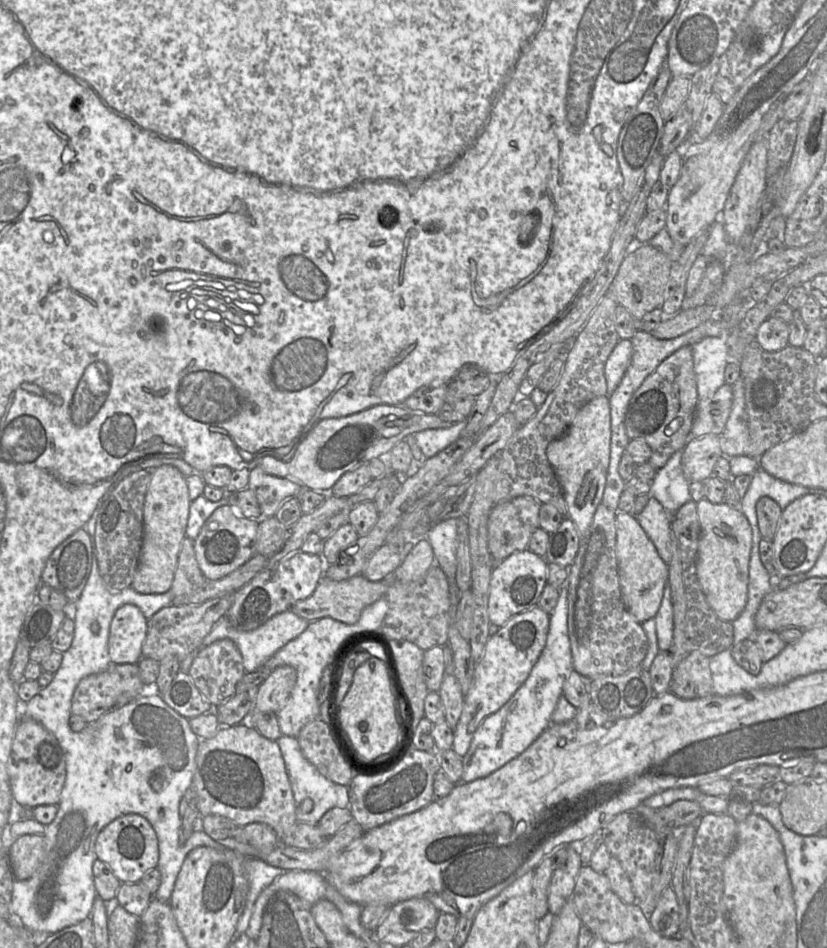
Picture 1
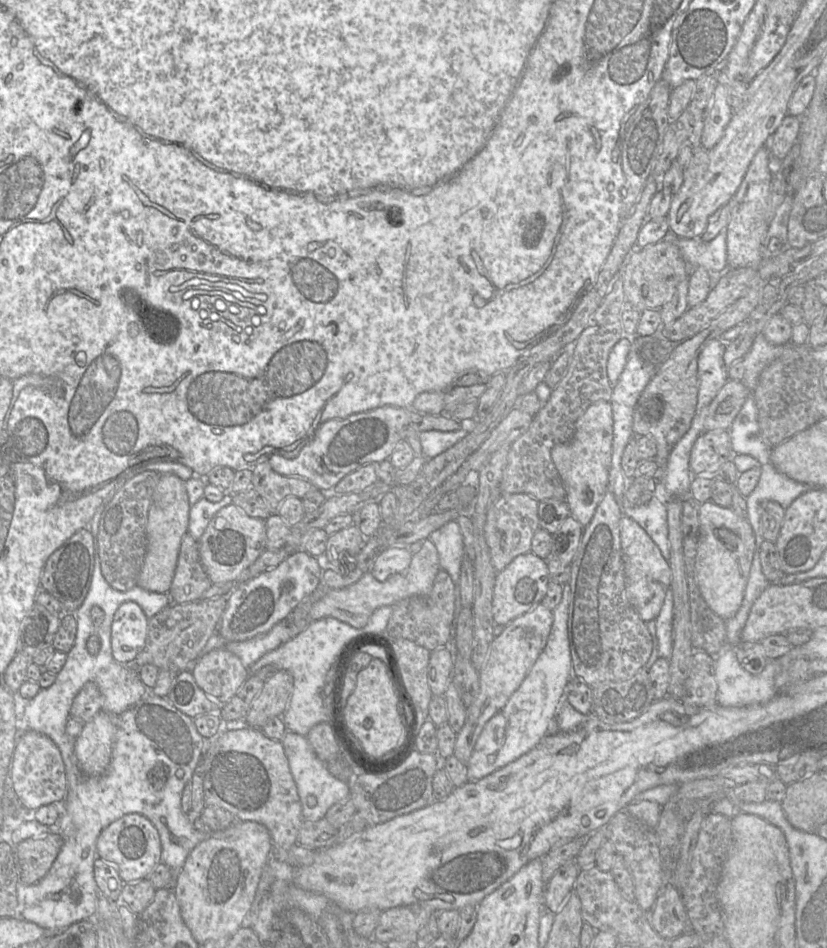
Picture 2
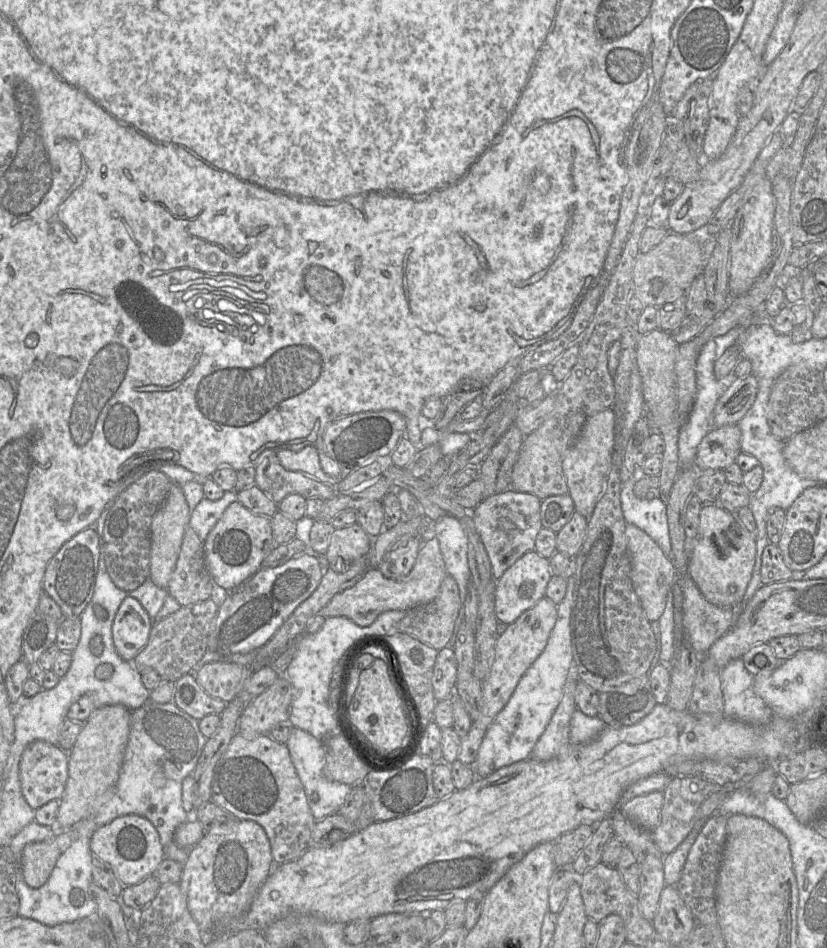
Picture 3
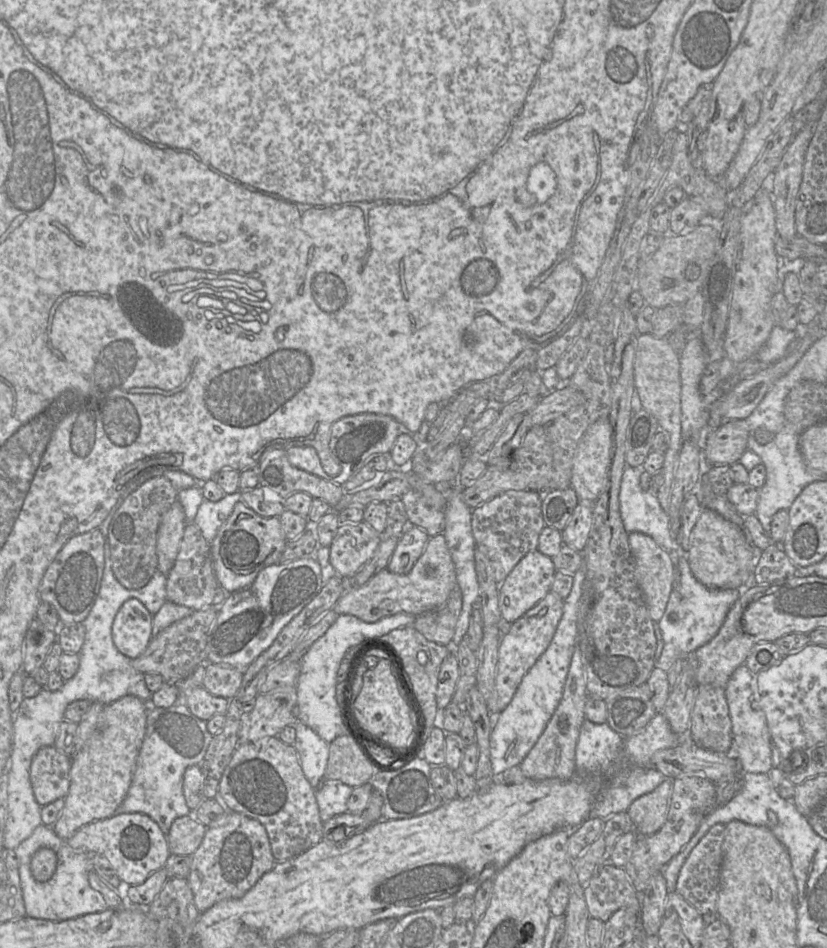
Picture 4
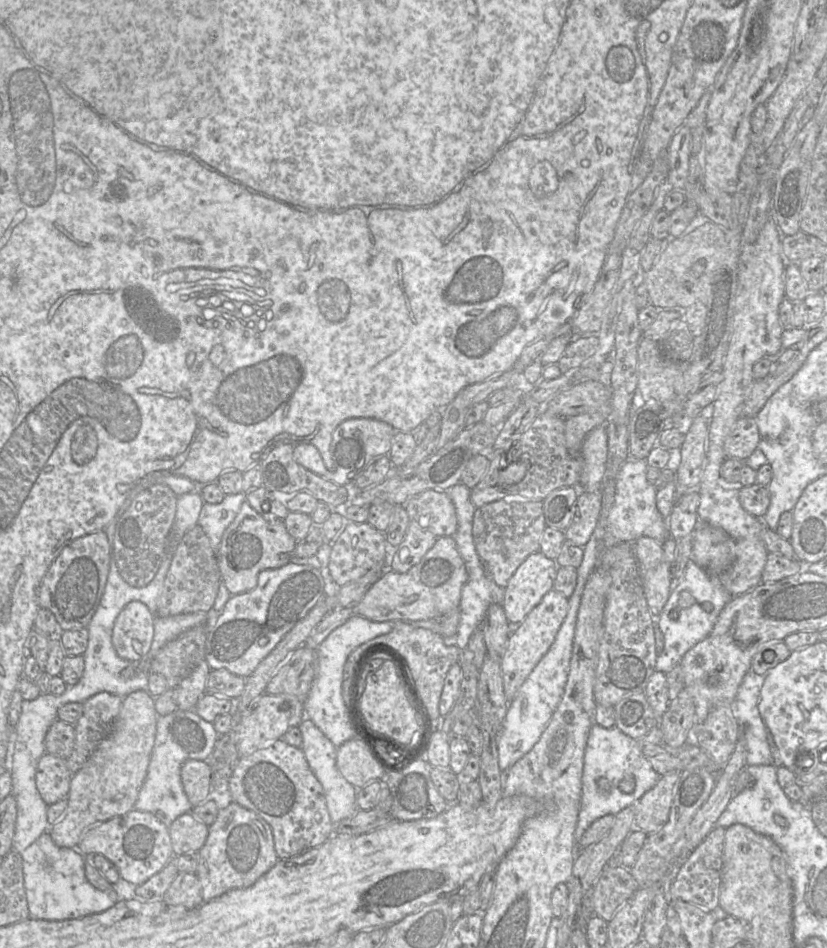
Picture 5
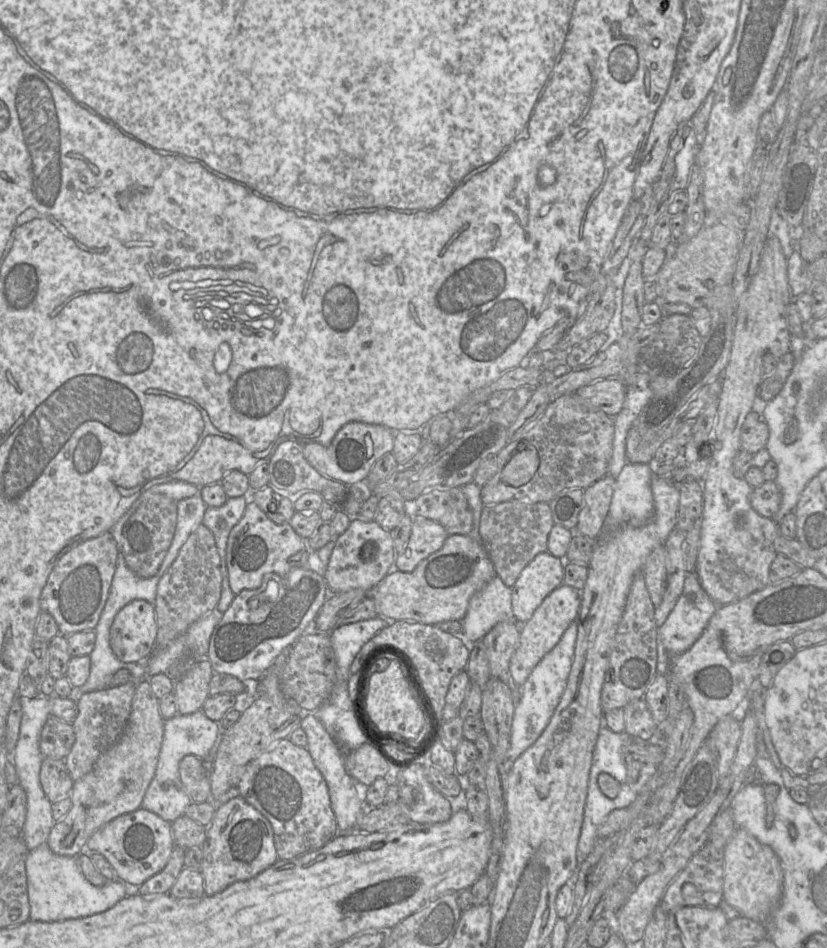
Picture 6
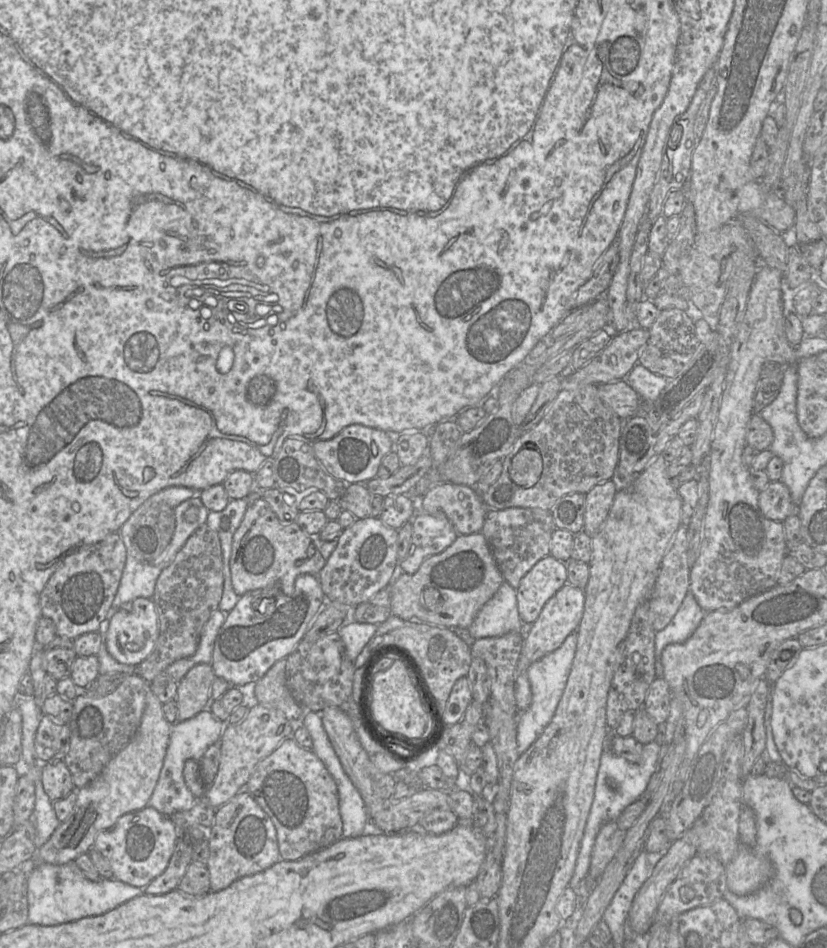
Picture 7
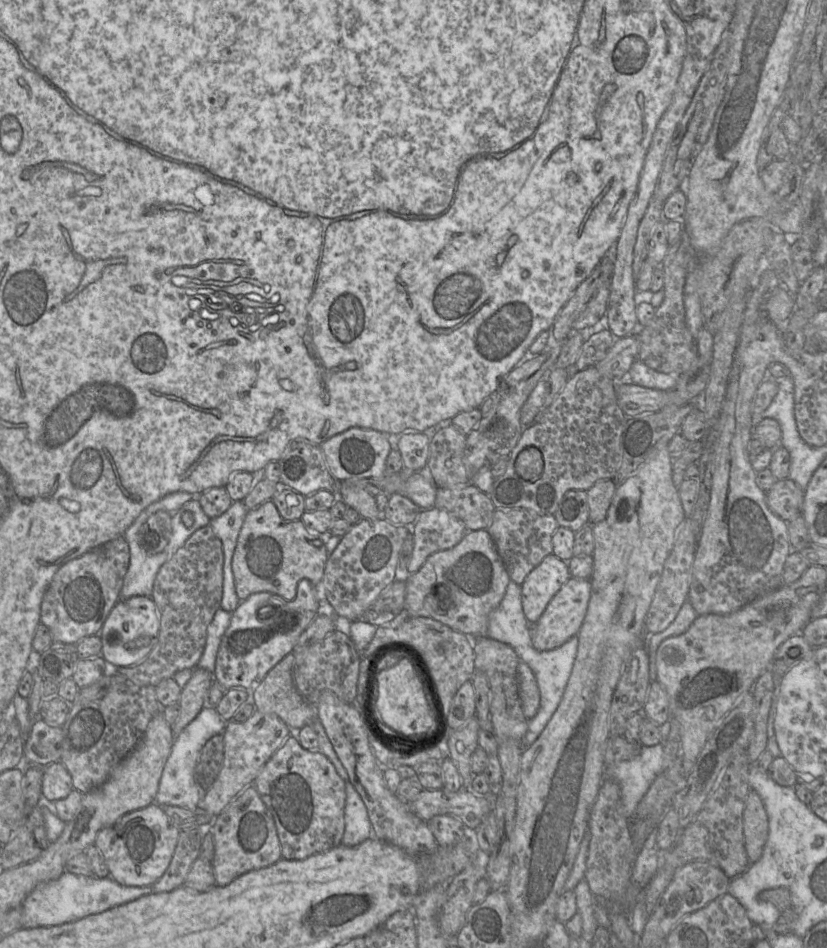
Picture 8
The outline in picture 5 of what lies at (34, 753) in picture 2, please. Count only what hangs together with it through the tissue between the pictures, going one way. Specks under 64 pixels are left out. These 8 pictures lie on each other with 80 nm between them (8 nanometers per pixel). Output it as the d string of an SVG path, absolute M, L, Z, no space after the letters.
M49 753L40 758L35 776L36 787L48 806L67 798L71 778L65 759Z

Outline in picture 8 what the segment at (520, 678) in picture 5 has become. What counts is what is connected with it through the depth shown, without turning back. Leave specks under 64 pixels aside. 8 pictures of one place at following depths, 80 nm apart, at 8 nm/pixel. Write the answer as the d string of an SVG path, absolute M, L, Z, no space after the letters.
M570 577L568 581L562 586L562 588L552 598L552 600L548 603L543 614L541 615L539 620L535 623L535 628L530 629L533 647L538 651L553 650L555 648L562 646L571 637L577 636L587 612L590 595L591 595L590 580Z

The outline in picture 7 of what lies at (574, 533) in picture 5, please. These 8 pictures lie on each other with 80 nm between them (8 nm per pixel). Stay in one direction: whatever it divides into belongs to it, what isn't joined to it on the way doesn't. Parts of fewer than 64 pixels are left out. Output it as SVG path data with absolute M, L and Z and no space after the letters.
M612 480L595 485L586 494L583 531L593 537L606 520L618 492L618 485Z

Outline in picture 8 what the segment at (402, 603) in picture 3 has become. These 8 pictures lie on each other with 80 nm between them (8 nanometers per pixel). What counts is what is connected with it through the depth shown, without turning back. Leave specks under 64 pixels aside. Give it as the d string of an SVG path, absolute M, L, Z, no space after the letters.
M486 529L467 531L457 545L431 554L421 568L409 576L404 609L414 616L433 618L463 634L487 637L489 616L501 603L510 581L489 532Z

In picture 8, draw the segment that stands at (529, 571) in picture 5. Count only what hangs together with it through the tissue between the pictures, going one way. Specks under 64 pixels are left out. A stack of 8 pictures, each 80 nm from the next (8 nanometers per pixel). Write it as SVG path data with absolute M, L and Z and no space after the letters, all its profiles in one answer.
M549 554L521 584L522 608L529 622L539 620L548 603L571 577L567 563Z

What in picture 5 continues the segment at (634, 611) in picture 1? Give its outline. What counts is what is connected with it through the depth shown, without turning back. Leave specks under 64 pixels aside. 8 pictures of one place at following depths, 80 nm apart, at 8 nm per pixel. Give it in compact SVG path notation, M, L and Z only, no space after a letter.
M641 536L632 545L650 612L658 618L672 590L672 564L667 561L662 544L653 538Z

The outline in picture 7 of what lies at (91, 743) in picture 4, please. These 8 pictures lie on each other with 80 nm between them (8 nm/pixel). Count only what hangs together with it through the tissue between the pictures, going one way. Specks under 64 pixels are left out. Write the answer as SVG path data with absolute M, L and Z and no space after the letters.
M146 683L146 707L133 739L108 762L97 779L76 790L77 800L73 813L66 821L60 823L49 840L37 851L34 862L52 865L73 863L78 856L89 853L90 849L93 849L99 832L112 828L123 815L137 812L149 805L163 767L172 725L164 716L163 703L152 692L150 683Z

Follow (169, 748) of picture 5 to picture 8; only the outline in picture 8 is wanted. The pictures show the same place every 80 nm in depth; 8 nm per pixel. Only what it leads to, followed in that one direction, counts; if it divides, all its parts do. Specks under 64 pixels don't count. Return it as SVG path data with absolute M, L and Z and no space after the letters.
M206 705L181 732L176 733L171 753L164 766L155 797L160 806L170 805L196 810L202 808L203 791L195 778L195 769L206 742L217 734L222 734L228 721L217 712L215 706Z

